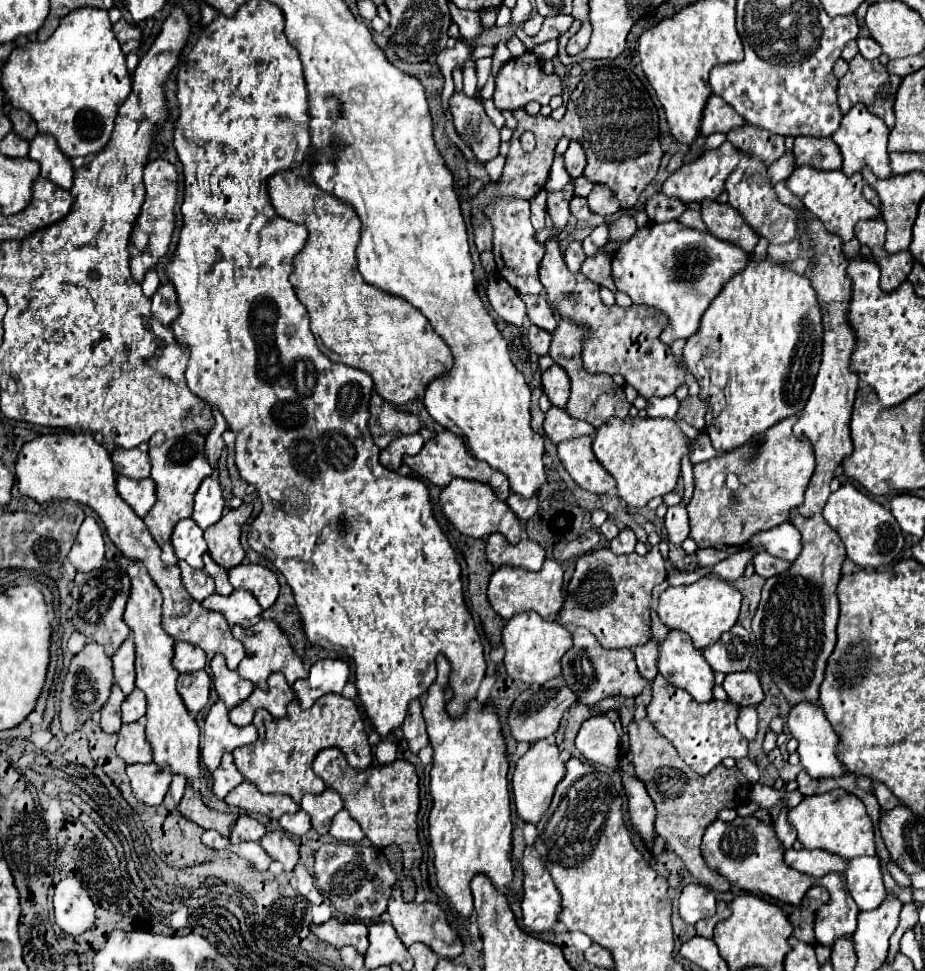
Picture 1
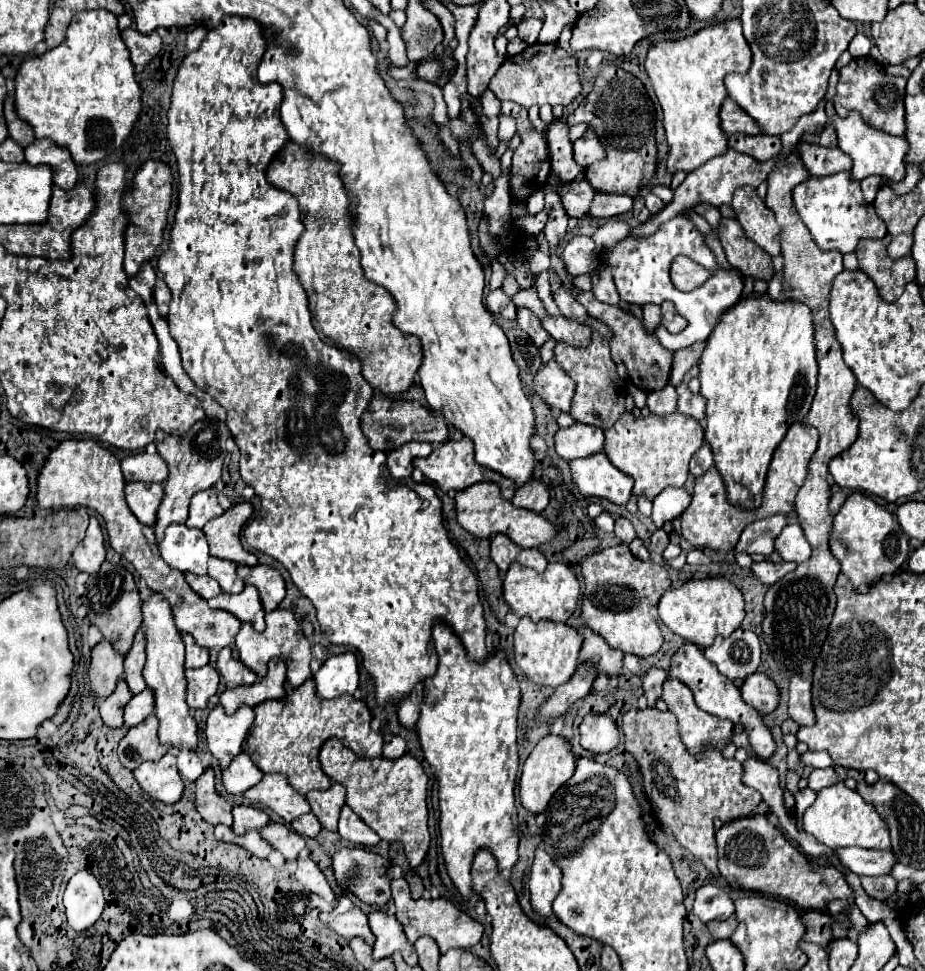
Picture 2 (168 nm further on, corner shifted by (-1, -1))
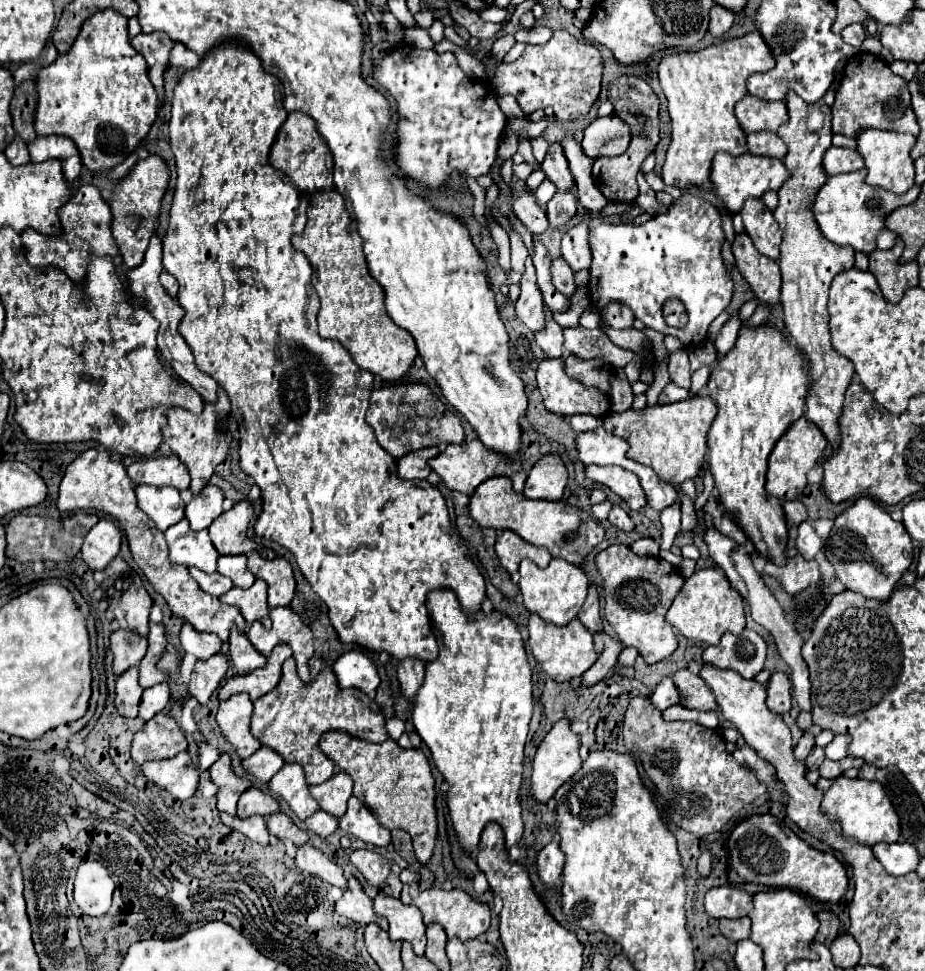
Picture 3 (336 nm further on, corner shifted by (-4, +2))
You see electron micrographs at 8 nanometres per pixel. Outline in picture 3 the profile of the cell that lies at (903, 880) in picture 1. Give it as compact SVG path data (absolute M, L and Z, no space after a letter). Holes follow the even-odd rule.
M837 777L829 791L825 791L825 797L821 801L821 811L831 823L841 825L841 835L855 839L861 845L873 845L873 843L895 843L899 841L899 817L893 811L893 805L889 803L889 797L885 795L883 787L877 781L861 781L861 779L847 779Z

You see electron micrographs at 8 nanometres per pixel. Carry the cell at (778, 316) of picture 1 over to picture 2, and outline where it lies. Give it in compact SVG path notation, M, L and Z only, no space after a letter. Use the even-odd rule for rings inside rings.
M750 294L746 300L740 300L736 306L732 306L732 310L726 310L726 314L720 318L718 326L714 328L714 332L708 338L708 346L702 352L700 358L700 384L702 390L700 394L706 398L706 434L704 440L710 444L712 454L714 454L714 466L718 468L724 484L726 484L726 498L728 502L744 508L744 510L752 510L758 508L762 502L762 488L764 488L764 478L766 478L766 470L768 464L772 460L772 454L776 450L776 446L782 442L782 438L788 432L788 426L792 422L802 420L812 404L814 392L816 392L816 374L818 374L818 366L816 366L816 350L814 350L814 324L812 324L812 316L810 316L810 308L800 304L800 302L774 302L770 300L766 294L756 298L754 294Z

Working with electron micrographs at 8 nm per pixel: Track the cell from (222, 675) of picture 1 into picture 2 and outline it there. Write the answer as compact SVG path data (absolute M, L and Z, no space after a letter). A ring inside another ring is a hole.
M230 648L220 650L220 654L218 654L218 670L220 670L220 674L224 676L224 680L230 686L232 684L246 684L246 686L250 686L250 684L254 684L258 680L258 676L250 668L242 666L242 662L232 656Z

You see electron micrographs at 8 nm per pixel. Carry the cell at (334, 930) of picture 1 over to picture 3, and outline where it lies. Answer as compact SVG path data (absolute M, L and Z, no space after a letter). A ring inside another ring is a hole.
M355 877L349 879L347 891L343 893L343 897L335 903L335 913L359 923L359 925L369 925L375 923L381 929L387 929L385 919L381 919L379 915L373 915L373 901L363 893L359 881Z

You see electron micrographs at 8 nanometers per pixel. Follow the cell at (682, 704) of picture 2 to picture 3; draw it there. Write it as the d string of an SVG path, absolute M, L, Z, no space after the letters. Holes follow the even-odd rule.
M681 669L671 679L679 691L679 701L683 707L695 711L717 711L717 703L699 675L689 669Z

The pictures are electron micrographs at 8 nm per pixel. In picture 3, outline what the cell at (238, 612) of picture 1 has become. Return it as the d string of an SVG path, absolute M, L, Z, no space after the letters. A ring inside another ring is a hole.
M255 579L255 583L249 589L237 589L233 587L225 595L219 597L221 603L235 605L241 609L241 615L251 625L253 621L261 621L269 615L267 607L267 583L261 579Z

